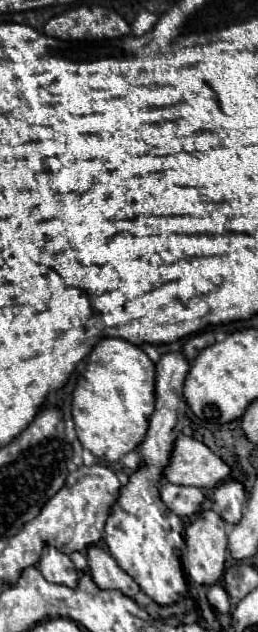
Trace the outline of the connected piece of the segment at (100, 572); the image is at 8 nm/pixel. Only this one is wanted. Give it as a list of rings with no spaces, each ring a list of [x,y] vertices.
[[[100,546],[88,548],[88,566],[92,580],[100,590],[118,590],[128,598],[134,598],[140,592],[140,586]]]

